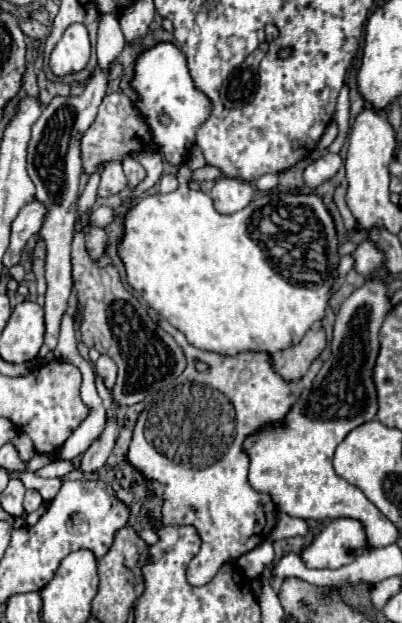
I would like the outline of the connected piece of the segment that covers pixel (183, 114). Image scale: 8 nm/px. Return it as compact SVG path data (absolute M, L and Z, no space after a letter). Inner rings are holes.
M156 44L152 50L140 54L136 60L132 88L138 94L136 108L146 118L158 152L164 154L168 162L182 164L194 146L198 126L208 118L210 100L200 90L196 90L180 48L174 44Z

